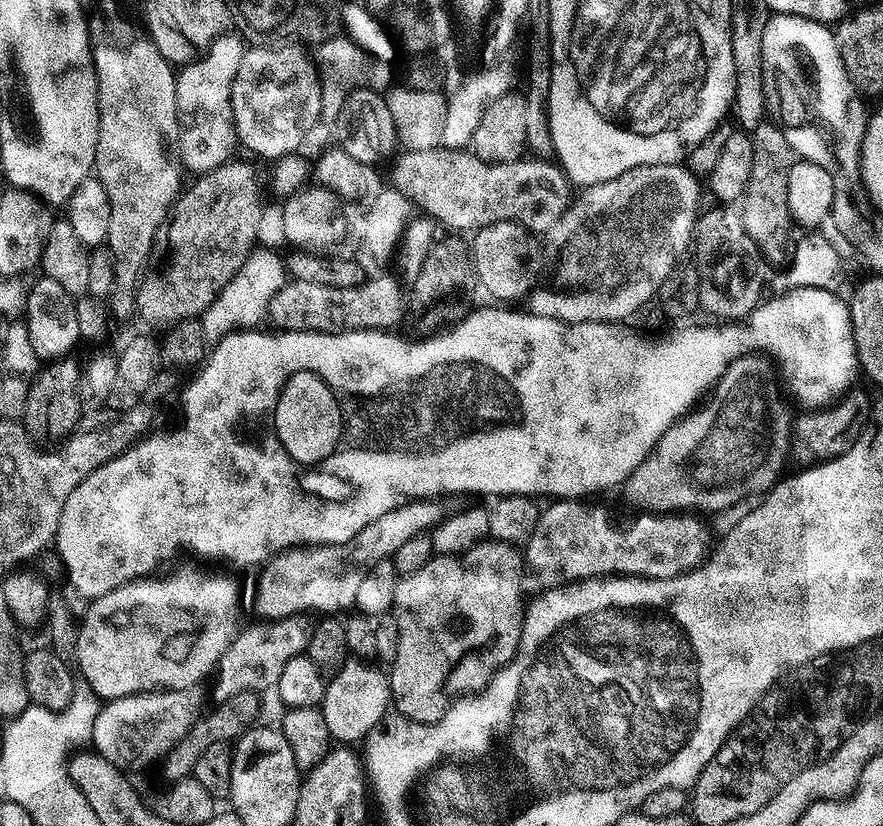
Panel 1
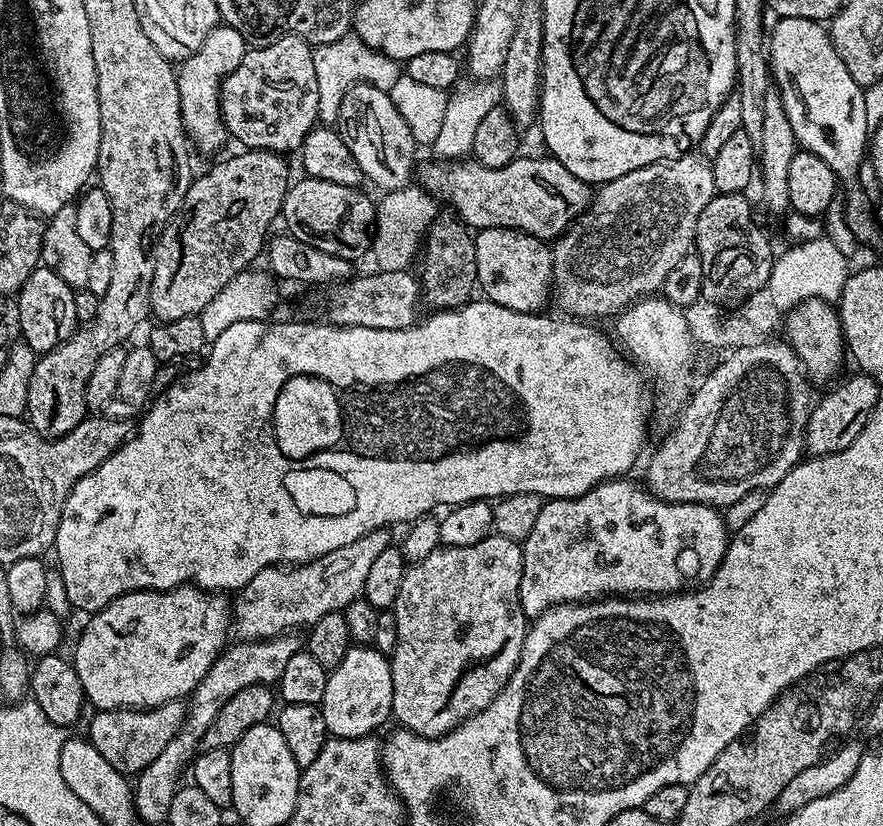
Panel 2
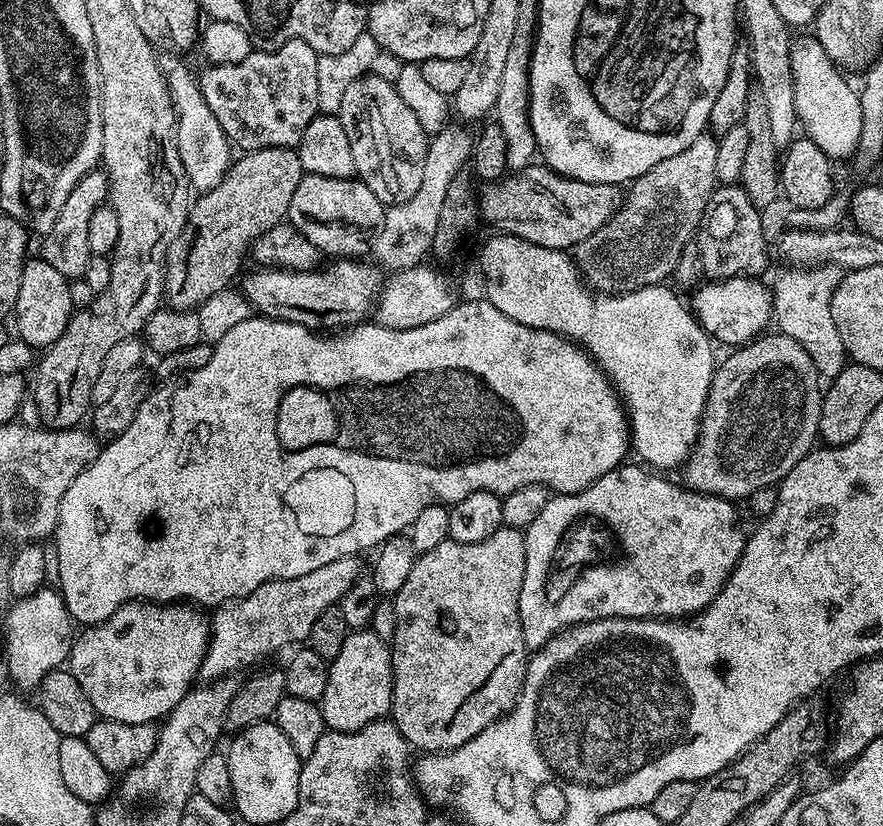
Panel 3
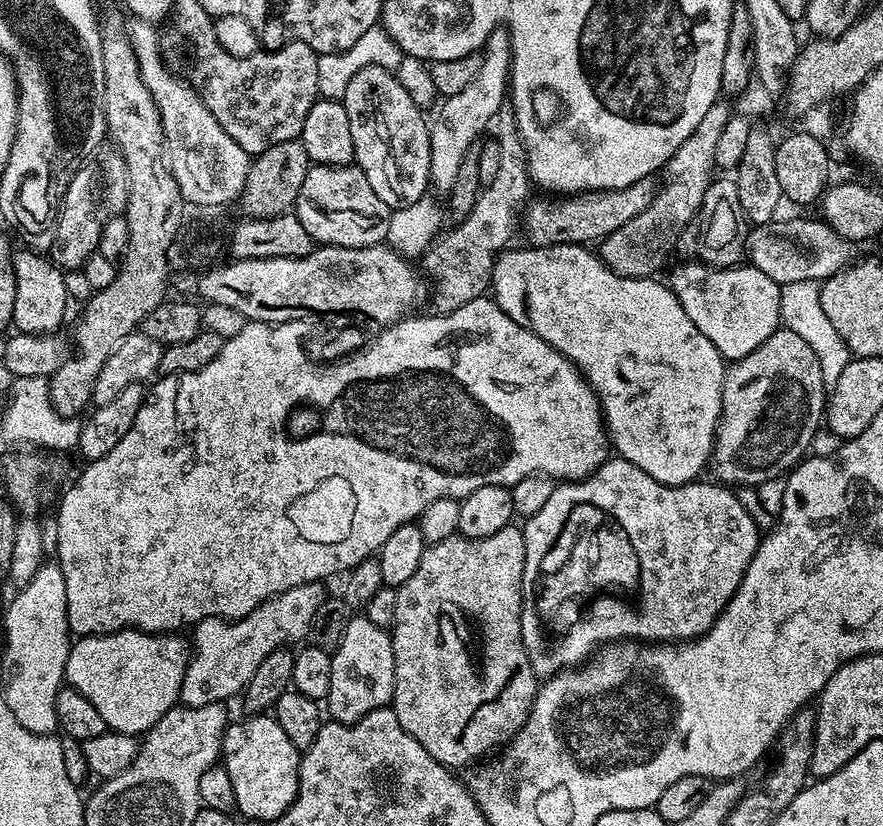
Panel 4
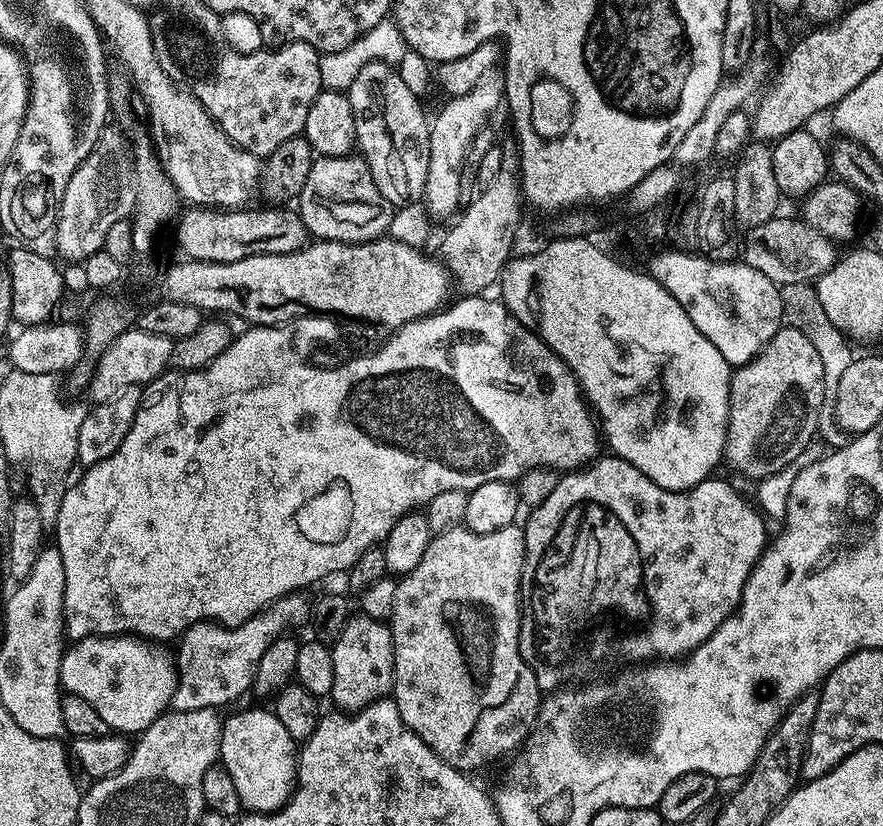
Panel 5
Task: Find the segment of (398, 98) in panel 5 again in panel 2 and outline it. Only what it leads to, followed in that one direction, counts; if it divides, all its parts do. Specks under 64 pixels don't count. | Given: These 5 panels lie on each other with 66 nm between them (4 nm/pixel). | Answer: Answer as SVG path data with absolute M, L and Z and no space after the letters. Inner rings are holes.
M355 84L346 98L342 98L338 131L342 142L346 142L346 150L354 154L354 162L358 162L369 181L373 180L381 190L401 187L399 170L384 168L384 156L400 160L404 152L408 156L414 155L418 151L418 145L414 134L410 134L410 126L406 126L402 114L398 114L398 106L394 106L387 92L369 84Z

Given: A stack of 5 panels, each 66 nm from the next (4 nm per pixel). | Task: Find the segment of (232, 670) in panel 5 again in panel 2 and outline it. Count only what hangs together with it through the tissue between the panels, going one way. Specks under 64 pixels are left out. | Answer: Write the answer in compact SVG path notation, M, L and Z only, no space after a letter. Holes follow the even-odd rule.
M384 530L369 532L358 542L342 546L317 560L309 560L292 567L263 568L234 600L234 632L241 641L279 636L285 630L296 630L299 624L310 626L322 614L339 612L354 602L364 591L366 574L374 558L390 546L389 533Z

